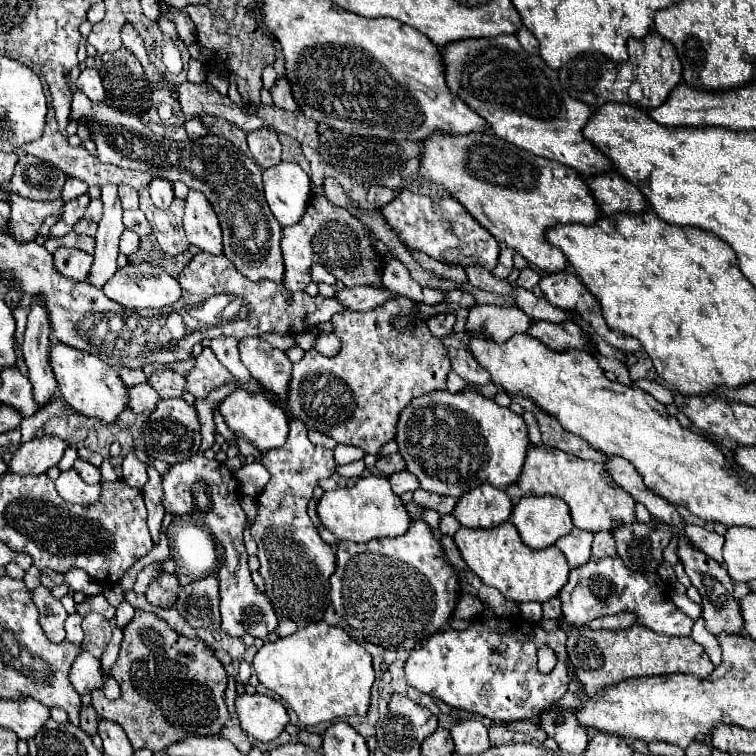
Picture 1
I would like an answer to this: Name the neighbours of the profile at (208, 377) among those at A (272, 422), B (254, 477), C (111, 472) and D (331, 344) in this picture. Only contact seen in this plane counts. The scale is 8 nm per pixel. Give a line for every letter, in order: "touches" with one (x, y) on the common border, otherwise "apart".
A: touches (246, 390)
B: apart
C: apart
D: apart

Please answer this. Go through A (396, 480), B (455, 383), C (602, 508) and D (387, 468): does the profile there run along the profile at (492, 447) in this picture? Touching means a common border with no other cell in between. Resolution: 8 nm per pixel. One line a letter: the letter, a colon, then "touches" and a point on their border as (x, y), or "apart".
A: touches (415, 475)
B: touches (456, 392)
C: touches (523, 464)
D: touches (403, 459)

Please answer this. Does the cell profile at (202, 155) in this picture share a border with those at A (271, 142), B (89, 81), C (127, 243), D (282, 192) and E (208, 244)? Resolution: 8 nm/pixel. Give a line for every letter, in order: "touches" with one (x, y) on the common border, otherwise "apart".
A: touches (254, 159)
B: touches (89, 98)
C: apart
D: touches (266, 201)
E: touches (215, 215)

